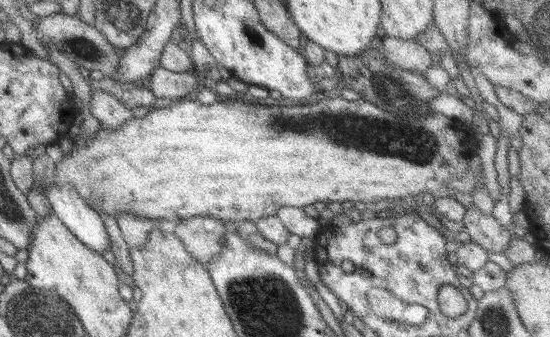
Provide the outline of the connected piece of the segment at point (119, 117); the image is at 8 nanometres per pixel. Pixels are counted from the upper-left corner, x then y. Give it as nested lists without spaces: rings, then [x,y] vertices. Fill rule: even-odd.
[[[92,89],[90,112],[95,119],[98,119],[103,129],[117,129],[134,118],[130,109],[127,109],[111,94],[98,89]]]

